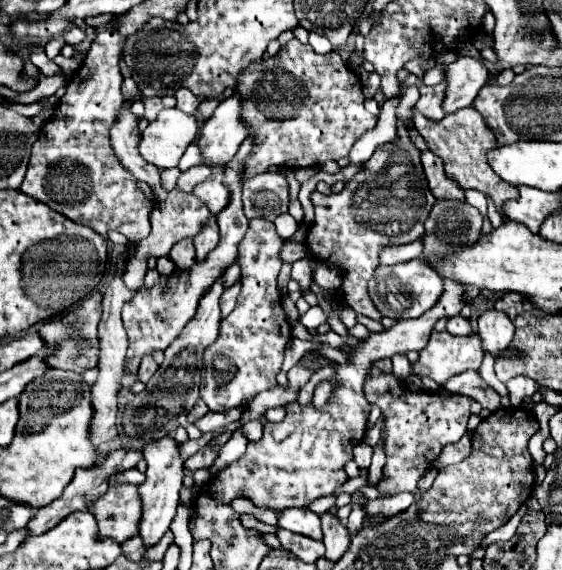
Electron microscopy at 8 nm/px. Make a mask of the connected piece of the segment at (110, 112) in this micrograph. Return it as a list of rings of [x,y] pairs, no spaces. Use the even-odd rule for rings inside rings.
[[[104,29],[96,33],[82,67],[68,81],[66,95],[60,99],[58,109],[52,111],[50,121],[44,123],[40,129],[40,139],[36,143],[38,145],[48,143],[52,147],[36,147],[34,143],[28,171],[20,191],[26,193],[28,197],[46,203],[50,209],[66,215],[68,219],[94,229],[100,235],[106,235],[108,231],[118,231],[126,235],[128,241],[140,241],[150,233],[150,209],[154,209],[156,205],[154,193],[150,193],[150,187],[140,187],[142,183],[134,181],[134,177],[130,177],[130,173],[122,169],[122,163],[118,161],[118,157],[114,157],[108,133],[124,103],[124,97],[120,93],[122,75],[118,67],[118,61],[122,59],[122,45],[124,37],[118,31]]]

